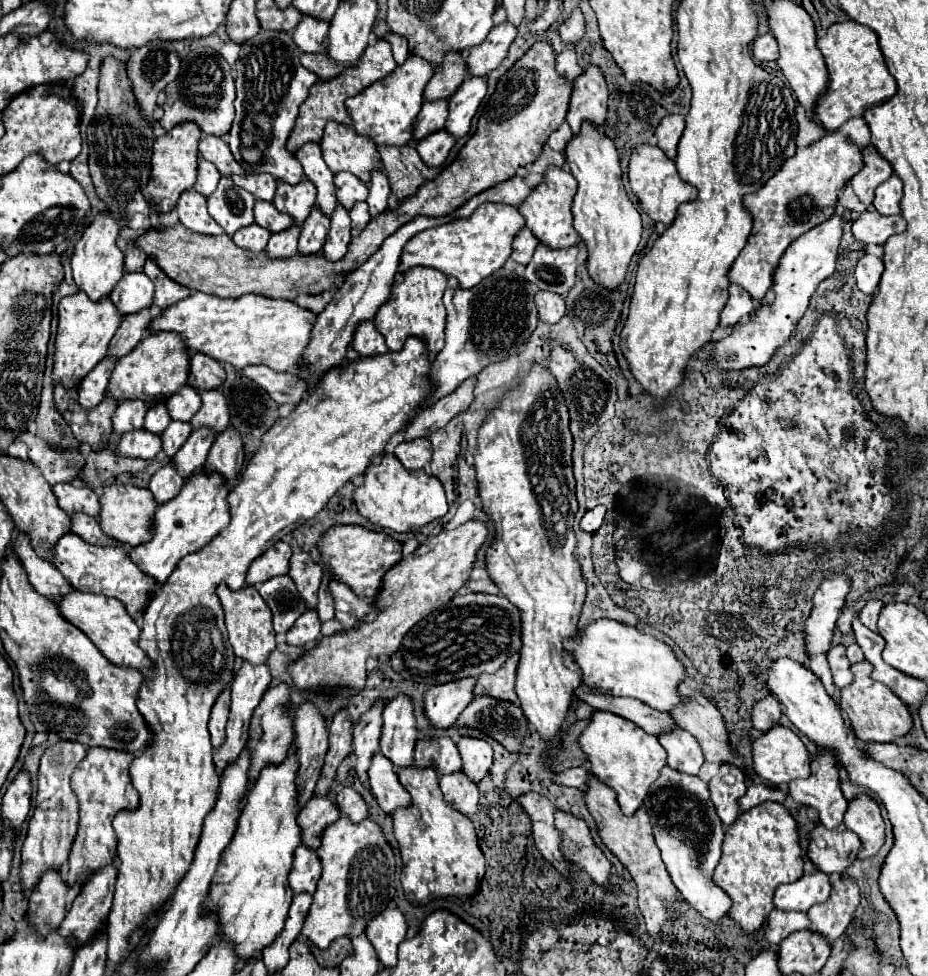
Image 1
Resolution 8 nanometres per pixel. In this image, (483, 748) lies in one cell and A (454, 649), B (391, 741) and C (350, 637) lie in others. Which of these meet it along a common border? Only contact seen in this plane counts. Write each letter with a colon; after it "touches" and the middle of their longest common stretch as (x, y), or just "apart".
A: apart
B: apart
C: apart

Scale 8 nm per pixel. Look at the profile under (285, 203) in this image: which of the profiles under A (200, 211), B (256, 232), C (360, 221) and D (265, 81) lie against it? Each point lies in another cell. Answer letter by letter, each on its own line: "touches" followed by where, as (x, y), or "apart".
A: apart
B: apart
C: apart
D: touches (288, 183)

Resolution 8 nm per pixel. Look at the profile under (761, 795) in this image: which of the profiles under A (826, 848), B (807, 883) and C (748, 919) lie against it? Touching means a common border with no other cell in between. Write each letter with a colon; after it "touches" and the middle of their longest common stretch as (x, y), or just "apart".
A: apart
B: apart
C: touches (762, 803)

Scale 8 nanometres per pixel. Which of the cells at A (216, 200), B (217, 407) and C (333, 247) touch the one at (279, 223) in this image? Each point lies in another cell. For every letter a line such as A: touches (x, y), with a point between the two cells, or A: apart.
A: touches (253, 212)
B: apart
C: apart

